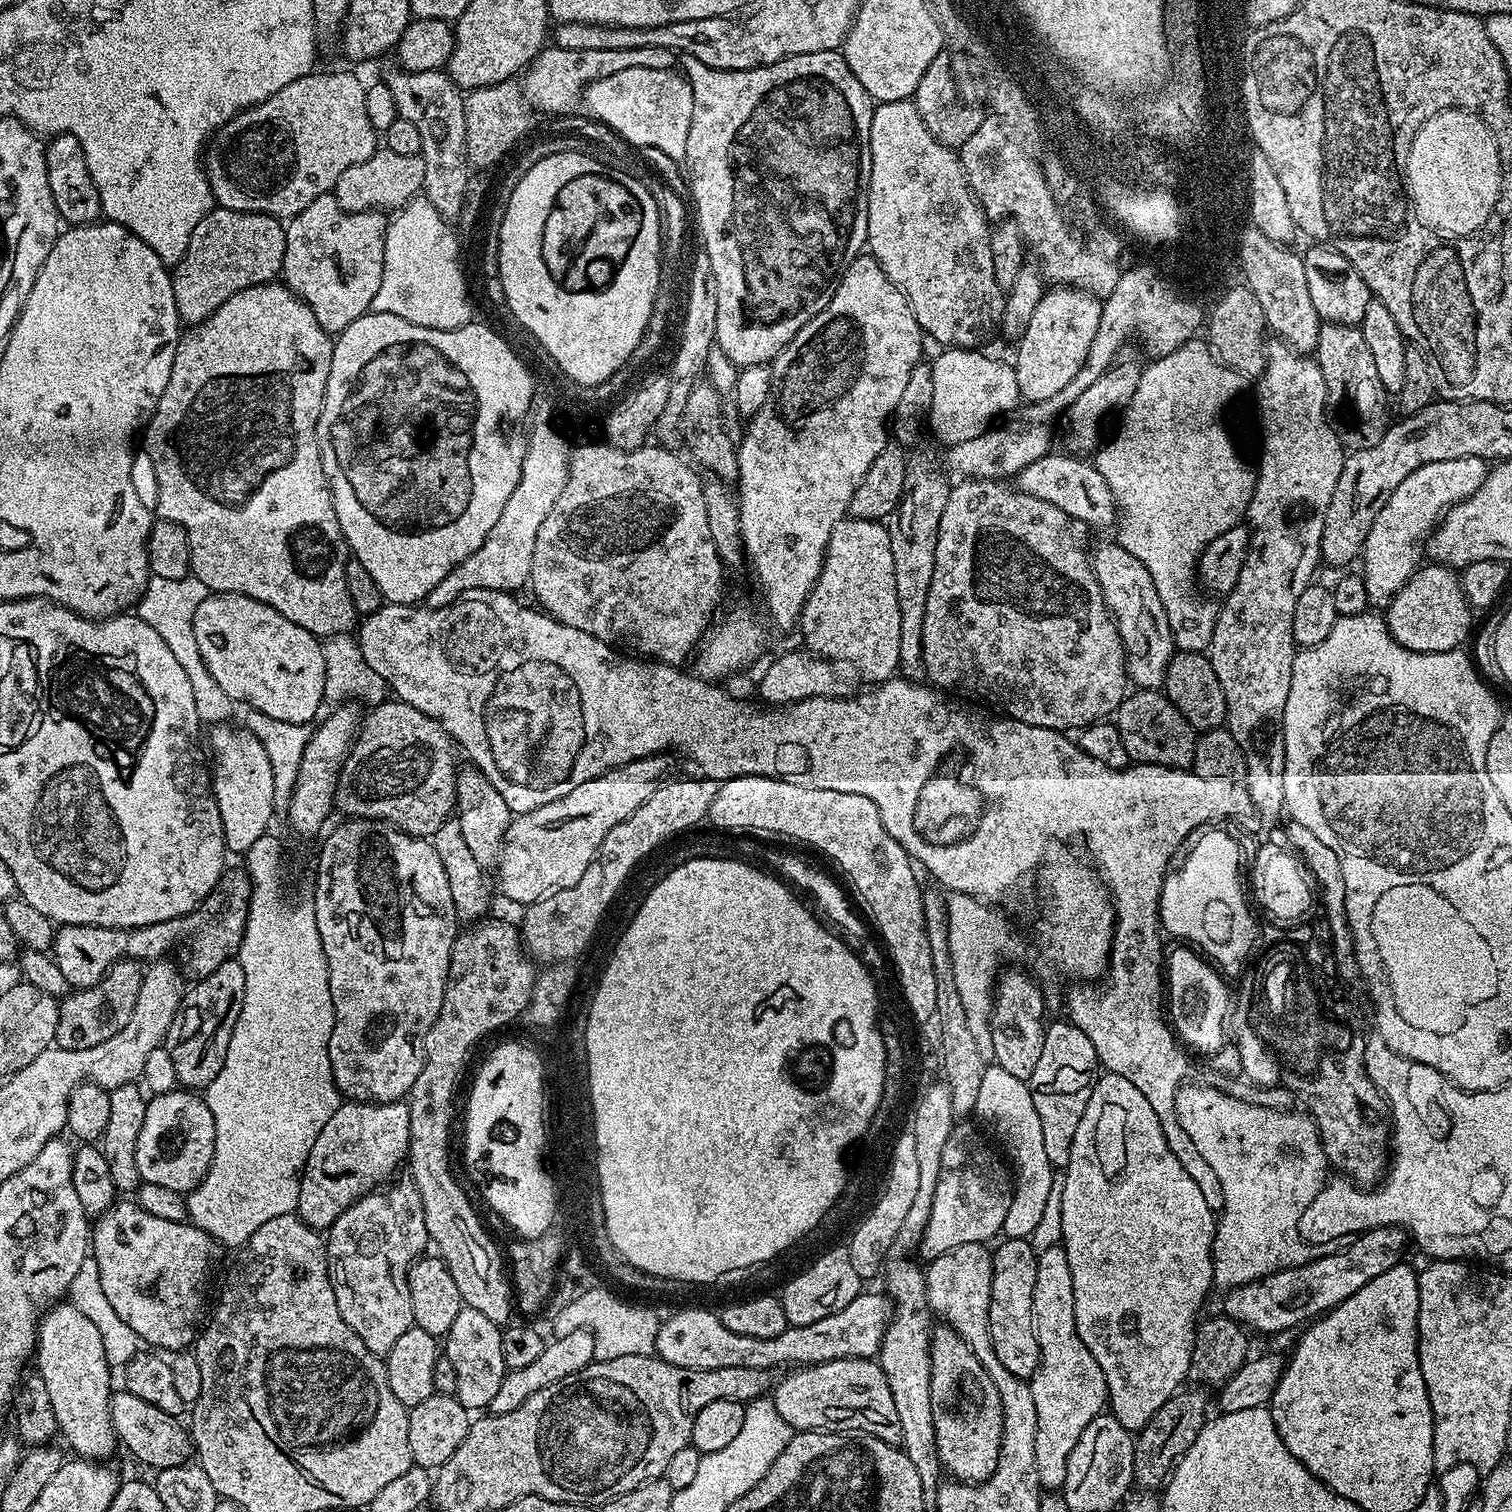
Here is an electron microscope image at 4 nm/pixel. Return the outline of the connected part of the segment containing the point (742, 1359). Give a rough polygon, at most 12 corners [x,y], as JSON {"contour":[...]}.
{"contour":[[861,1291],[838,1314],[749,1338],[690,1306],[692,1340],[656,1338],[679,1368],[750,1370],[872,1358],[887,1295]]}

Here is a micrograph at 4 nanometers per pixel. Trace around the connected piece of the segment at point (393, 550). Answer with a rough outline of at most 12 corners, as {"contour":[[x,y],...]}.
{"contour":[[369,311],[316,429],[338,526],[419,605],[494,530],[533,373]]}

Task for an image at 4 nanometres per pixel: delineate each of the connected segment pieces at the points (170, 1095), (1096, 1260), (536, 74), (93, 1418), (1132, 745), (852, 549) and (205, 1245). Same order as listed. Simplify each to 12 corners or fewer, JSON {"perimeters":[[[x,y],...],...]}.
{"perimeters":[[[192,1090],[148,1100],[145,1184],[181,1194],[214,1158],[214,1114]],[[1122,1074],[1060,1184],[1074,1326],[1139,1434],[1189,1379],[1214,1210]],[[545,46],[522,73],[529,109],[568,112],[618,70],[672,70],[677,53]],[[70,1302],[43,1313],[34,1364],[77,1457],[118,1452],[113,1369]],[[1163,691],[1125,695],[1129,761],[1191,769],[1198,733]],[[839,520],[800,611],[803,647],[879,686],[897,675],[894,554]],[[128,1198],[90,1228],[110,1306],[168,1354],[198,1335],[212,1237]]]}

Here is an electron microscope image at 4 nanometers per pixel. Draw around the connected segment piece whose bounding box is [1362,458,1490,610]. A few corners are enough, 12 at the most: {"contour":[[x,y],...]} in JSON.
{"contour":[[1478,458],[1414,470],[1374,518],[1362,575],[1387,609],[1444,513],[1482,486]]}

